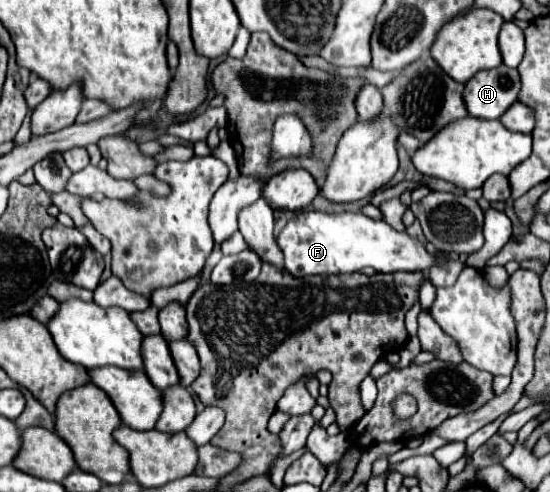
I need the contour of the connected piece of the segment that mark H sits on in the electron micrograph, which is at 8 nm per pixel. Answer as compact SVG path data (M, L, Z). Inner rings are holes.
M500 64L494 70L474 74L464 86L464 102L474 118L496 120L518 98L520 76L516 68Z

